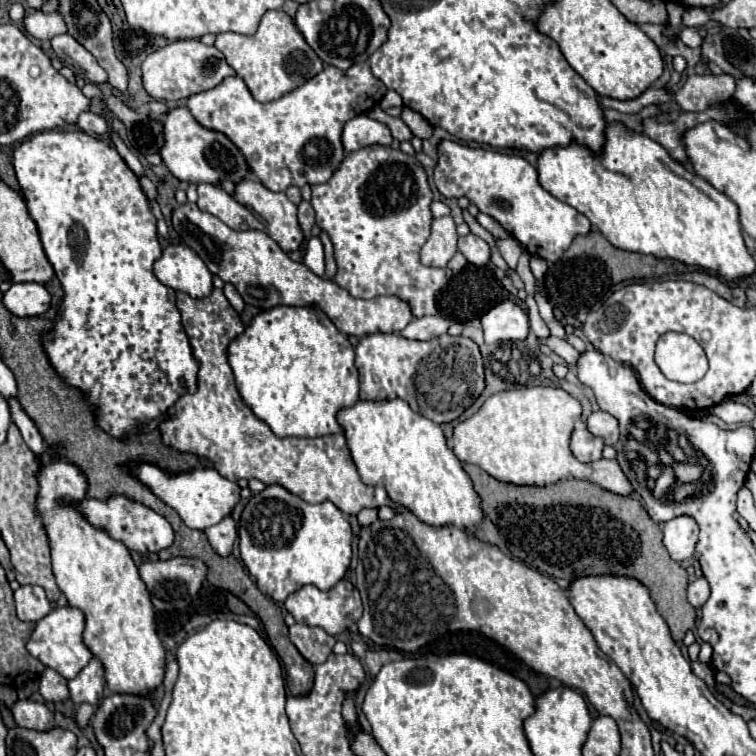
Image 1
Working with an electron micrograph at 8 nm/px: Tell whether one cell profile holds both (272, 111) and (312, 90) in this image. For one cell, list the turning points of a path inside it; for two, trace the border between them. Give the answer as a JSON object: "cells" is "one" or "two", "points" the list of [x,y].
{"cells":"one","points":[[299,96]]}

